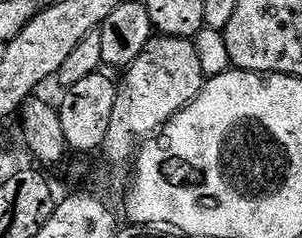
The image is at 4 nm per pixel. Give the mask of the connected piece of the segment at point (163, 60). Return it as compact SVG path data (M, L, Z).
M185 37L161 38L128 68L125 91L123 87L115 101L115 109L111 113L113 143L117 143L117 151L121 151L121 155L129 151L129 143L133 143L137 135L153 130L168 115L174 116L183 108L196 104L201 95L203 76L196 46Z

